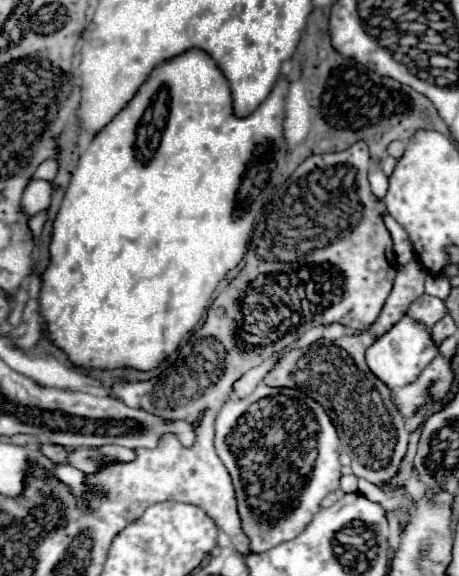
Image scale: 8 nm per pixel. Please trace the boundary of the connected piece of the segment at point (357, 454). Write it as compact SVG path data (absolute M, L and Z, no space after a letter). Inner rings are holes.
M417 259L409 261L405 267L399 267L393 291L371 329L355 337L341 337L335 341L319 341L309 347L289 349L277 359L273 369L263 379L263 383L271 387L299 387L303 393L309 393L311 399L319 401L335 423L343 447L351 453L353 461L357 461L351 463L353 473L375 483L383 491L391 491L387 481L397 473L397 467L407 451L409 433L403 427L403 415L391 399L391 389L367 367L365 351L407 313L409 305L417 297L423 295L425 277L427 271Z

